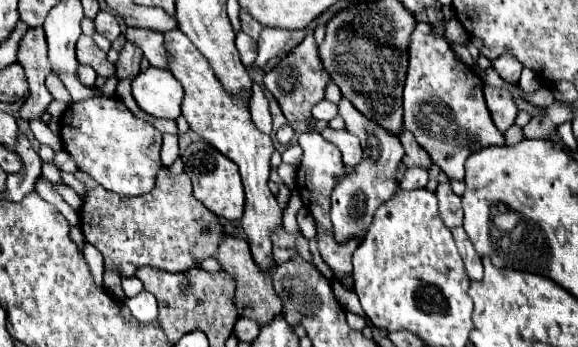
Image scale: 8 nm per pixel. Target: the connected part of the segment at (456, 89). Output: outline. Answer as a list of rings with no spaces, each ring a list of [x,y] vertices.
[[[419,22],[411,36],[403,110],[403,128],[413,134],[417,144],[451,180],[463,180],[463,164],[469,154],[505,142],[489,118],[483,98],[483,80],[471,66],[459,62],[445,38],[433,36],[429,22]]]

